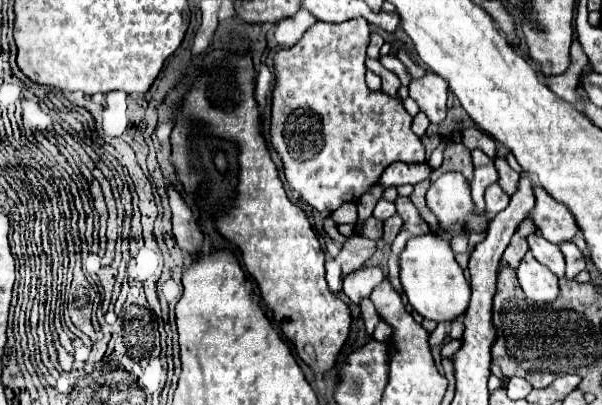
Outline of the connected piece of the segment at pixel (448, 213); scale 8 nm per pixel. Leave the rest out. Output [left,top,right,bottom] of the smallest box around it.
[427,172,489,236]

